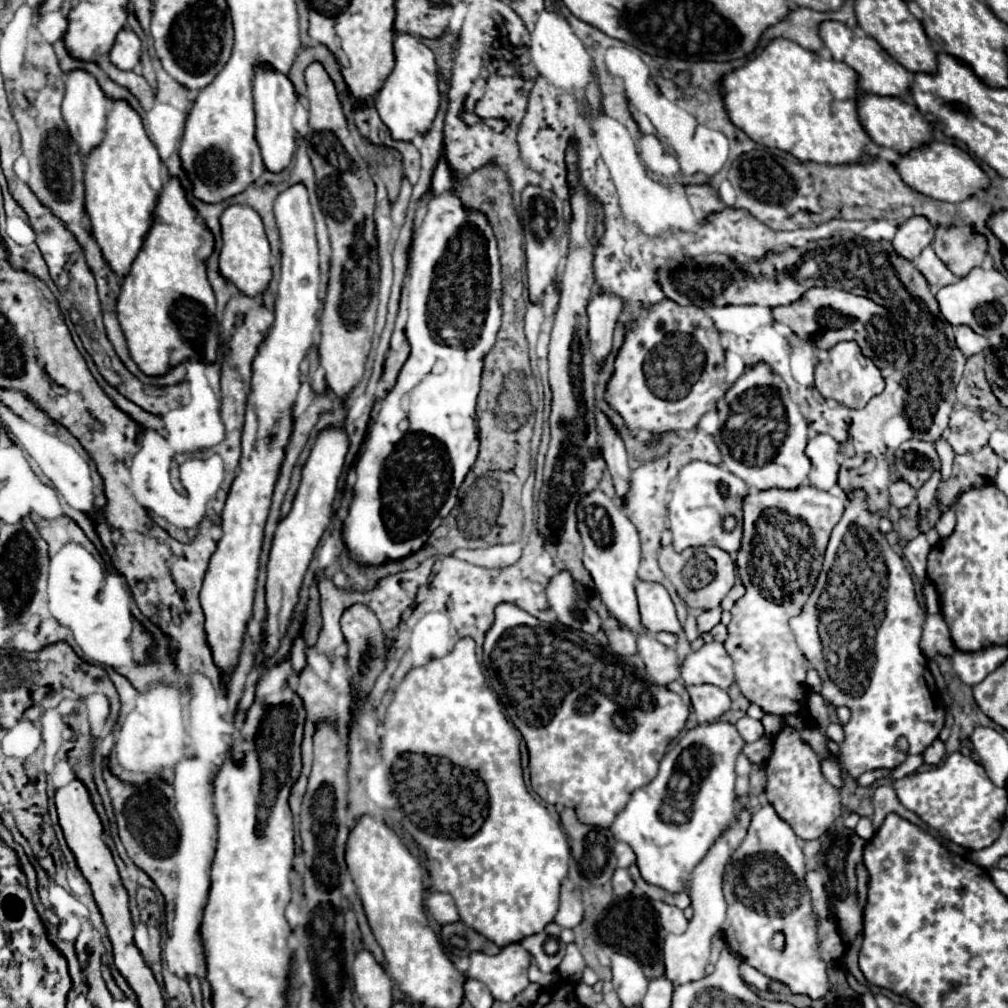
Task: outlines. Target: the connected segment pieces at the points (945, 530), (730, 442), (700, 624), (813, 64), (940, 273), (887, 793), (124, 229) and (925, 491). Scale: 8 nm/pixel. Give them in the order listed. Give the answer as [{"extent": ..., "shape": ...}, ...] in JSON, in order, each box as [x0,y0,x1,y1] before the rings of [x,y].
[{"extent":[935,508,955,538],"shape":[[[951,508],[941,514],[941,518],[939,518],[937,524],[935,524],[935,530],[937,530],[937,534],[939,534],[941,538],[947,538],[947,536],[955,530],[955,512],[953,512]]]},{"extent":[717,364,811,490],"shape":[[[765,364],[747,370],[733,392],[733,406],[729,420],[721,434],[717,436],[717,446],[723,456],[723,466],[739,476],[753,490],[771,488],[799,488],[807,482],[811,470],[811,460],[805,456],[805,446],[809,440],[807,420],[795,404],[783,402],[763,380],[763,372],[769,372]]]},{"extent":[697,608,721,634],"shape":[[[713,608],[713,610],[705,610],[703,614],[697,616],[697,628],[699,634],[709,632],[713,626],[717,626],[721,622],[721,608]]]},{"extent":[721,40,869,164],"shape":[[[771,40],[761,54],[751,58],[741,68],[727,72],[721,80],[721,88],[723,104],[737,128],[741,128],[757,144],[791,152],[801,162],[849,164],[863,156],[863,146],[869,142],[869,136],[857,118],[857,74],[847,64],[823,60],[815,52],[809,52],[791,40]]]},{"extent":[915,246,957,292],"shape":[[[927,246],[919,254],[919,258],[915,260],[915,266],[925,274],[925,278],[929,280],[929,286],[931,286],[933,292],[939,290],[939,288],[943,288],[943,286],[947,286],[947,284],[953,284],[957,280],[955,274],[935,256],[935,252],[933,252],[931,246]]]},{"extent":[873,786,937,836],"shape":[[[879,786],[879,788],[875,790],[875,796],[873,796],[873,808],[875,808],[875,814],[873,814],[873,830],[875,830],[875,832],[881,828],[885,816],[891,814],[891,812],[895,812],[895,814],[899,814],[901,818],[905,818],[905,820],[913,822],[915,826],[923,828],[925,832],[928,832],[933,836],[934,833],[937,833],[929,828],[929,826],[927,826],[927,824],[925,824],[917,814],[909,812],[907,808],[903,808],[903,806],[899,804],[893,786]]]},{"extent":[83,100,163,278],"shape":[[[113,100],[107,114],[105,138],[87,154],[83,168],[85,210],[91,218],[91,232],[113,272],[123,278],[153,224],[153,208],[163,186],[163,162],[159,152],[149,140],[141,116],[127,100]]]},{"extent":[917,470,941,514],"shape":[[[935,470],[935,472],[931,474],[931,478],[919,488],[919,492],[917,492],[917,500],[919,500],[921,514],[933,504],[933,500],[935,500],[935,490],[937,490],[939,480],[941,480],[941,470]]]}]

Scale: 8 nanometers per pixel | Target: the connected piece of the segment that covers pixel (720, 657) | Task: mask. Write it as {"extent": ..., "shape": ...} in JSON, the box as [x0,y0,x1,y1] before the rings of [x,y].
{"extent":[681,642,735,690],"shape":[[[719,642],[703,644],[699,650],[691,652],[681,666],[681,676],[685,684],[715,684],[727,690],[735,682],[733,662],[727,650]]]}

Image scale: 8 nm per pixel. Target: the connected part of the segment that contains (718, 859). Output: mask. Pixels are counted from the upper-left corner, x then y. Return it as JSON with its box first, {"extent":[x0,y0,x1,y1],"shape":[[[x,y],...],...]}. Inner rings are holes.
{"extent":[663,808,751,986],"shape":[[[743,808],[741,812],[737,812],[737,818],[733,820],[731,828],[727,828],[727,832],[723,832],[723,836],[719,836],[719,840],[715,840],[715,844],[709,848],[707,856],[695,866],[695,872],[691,874],[687,894],[691,896],[691,902],[693,902],[691,906],[695,910],[693,920],[689,922],[689,928],[685,934],[681,934],[681,936],[667,934],[665,944],[663,944],[665,976],[669,980],[673,980],[675,986],[681,986],[681,984],[687,984],[693,980],[701,980],[705,976],[703,970],[709,964],[711,938],[721,930],[721,924],[725,920],[725,910],[727,910],[727,902],[725,902],[723,892],[721,892],[723,870],[725,870],[725,864],[729,862],[731,852],[741,844],[743,836],[747,836],[749,824],[751,824],[751,812],[747,808]]]}

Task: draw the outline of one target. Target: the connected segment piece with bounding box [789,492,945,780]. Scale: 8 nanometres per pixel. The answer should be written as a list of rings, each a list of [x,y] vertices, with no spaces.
[[[855,492],[849,498],[849,506],[845,508],[841,522],[831,534],[823,570],[813,592],[809,594],[801,614],[789,622],[803,656],[823,680],[821,696],[825,702],[835,708],[847,706],[851,710],[851,720],[843,726],[845,738],[839,742],[837,762],[841,770],[853,780],[857,780],[867,770],[897,768],[905,760],[905,754],[893,748],[893,742],[899,736],[909,740],[911,754],[923,754],[945,726],[945,706],[927,668],[927,658],[919,648],[923,620],[925,612],[917,602],[915,584],[901,556],[895,554],[885,536],[873,528],[865,494]]]

